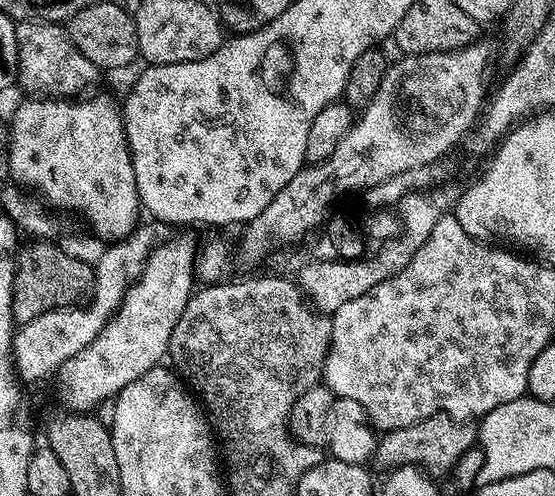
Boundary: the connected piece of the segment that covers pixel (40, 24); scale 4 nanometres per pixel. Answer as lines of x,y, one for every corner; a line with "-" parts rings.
21,20
17,23
16,33
20,43
20,75
18,77
19,87
24,87
28,94
43,94
48,98
76,98
87,93
88,88
99,76
102,76
101,69
86,58
74,46
74,42
69,38
67,31
60,24
47,24
45,20

